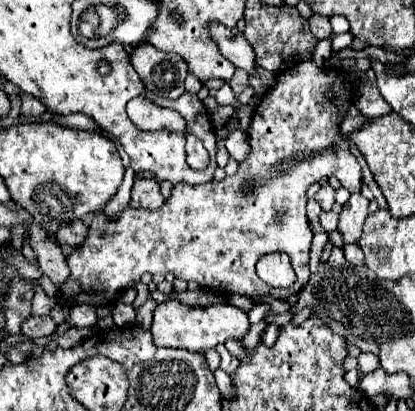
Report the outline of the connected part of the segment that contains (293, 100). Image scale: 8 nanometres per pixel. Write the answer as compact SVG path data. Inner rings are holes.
M306 60L306 62L300 62L298 66L294 66L292 70L286 70L282 74L278 74L278 80L274 84L274 88L270 88L266 94L260 96L256 108L254 108L254 116L252 116L252 126L248 128L248 140L250 140L250 154L244 162L240 162L240 168L234 176L226 176L224 180L216 182L208 182L208 184L198 184L198 186L190 186L186 182L178 182L174 188L172 188L172 194L170 198L158 208L158 210L142 210L142 208L126 208L122 210L118 216L114 218L108 218L104 212L94 212L92 214L92 220L88 224L88 236L86 240L80 244L80 246L74 246L72 252L66 256L66 262L68 262L68 268L70 268L70 276L68 280L62 284L60 288L60 298L64 302L68 302L70 306L78 306L78 304L92 304L92 306L106 306L106 304L112 304L116 302L118 294L140 282L142 274L150 272L150 274L168 274L172 272L176 278L180 280L186 280L186 282L198 282L202 288L208 288L208 290L214 290L214 292L224 292L224 294L242 294L250 300L256 300L256 298L262 298L262 296L274 296L278 300L288 300L292 294L296 294L300 290L300 286L304 286L304 282L308 280L310 276L310 242L312 242L312 232L310 232L310 226L308 226L308 218L306 218L306 190L312 182L318 182L320 178L326 178L328 174L336 176L340 180L340 184L348 190L348 192L360 192L360 166L358 166L358 160L356 156L350 152L350 146L348 146L348 140L346 136L342 134L340 130L340 124L344 122L344 116L348 114L348 108L352 106L352 88L348 82L344 82L342 74L336 70L336 68L320 68L318 64L314 64L312 60ZM276 212L282 212L282 224L276 224L274 222L274 214ZM272 252L286 252L290 256L290 262L292 262L292 268L296 272L296 282L290 286L290 288L284 288L284 290L276 290L276 288L270 288L268 284L264 284L258 276L256 276L256 262L258 258L266 256L266 254L272 254Z

